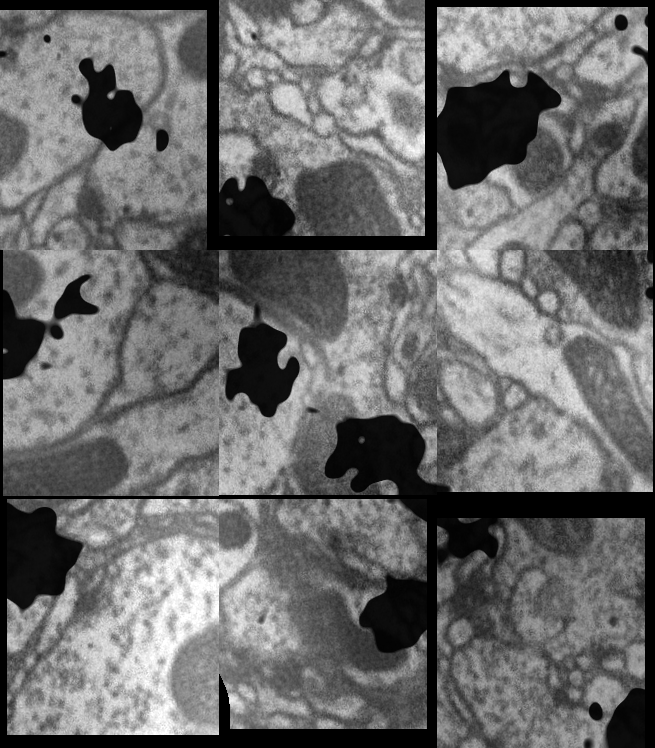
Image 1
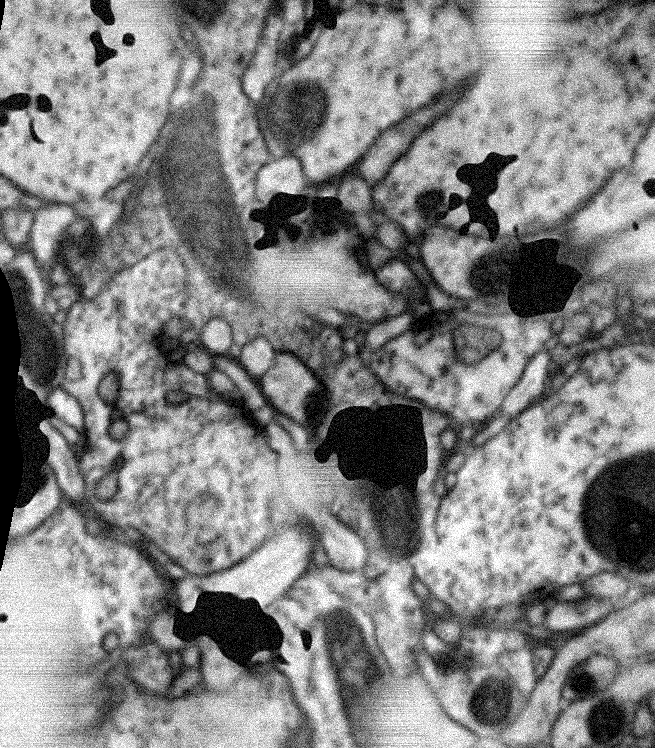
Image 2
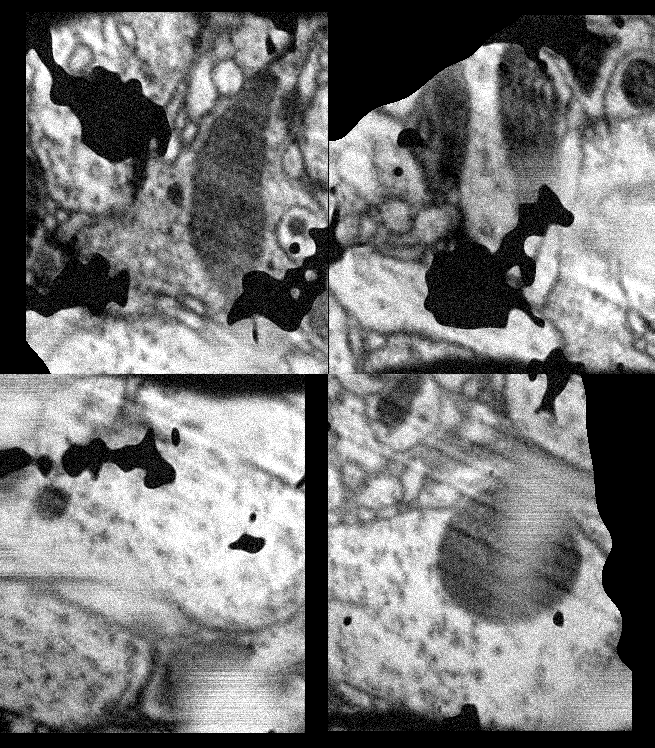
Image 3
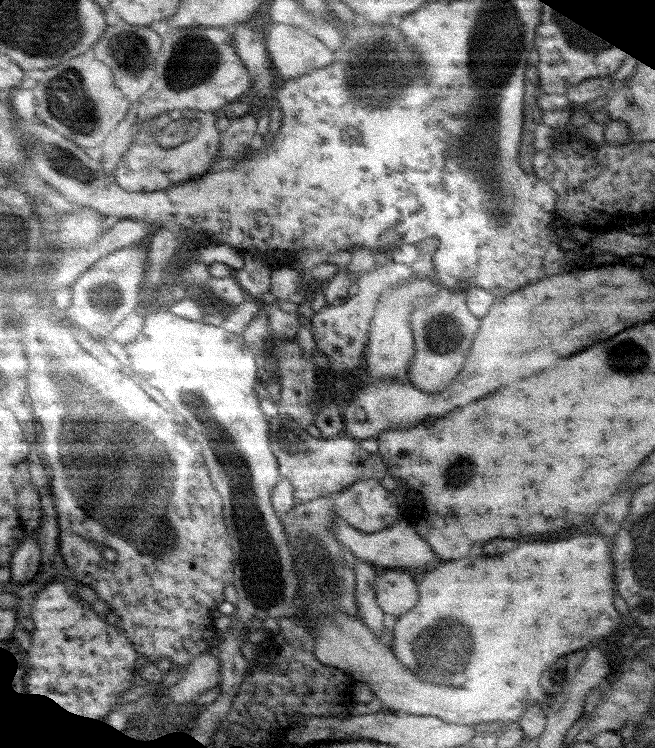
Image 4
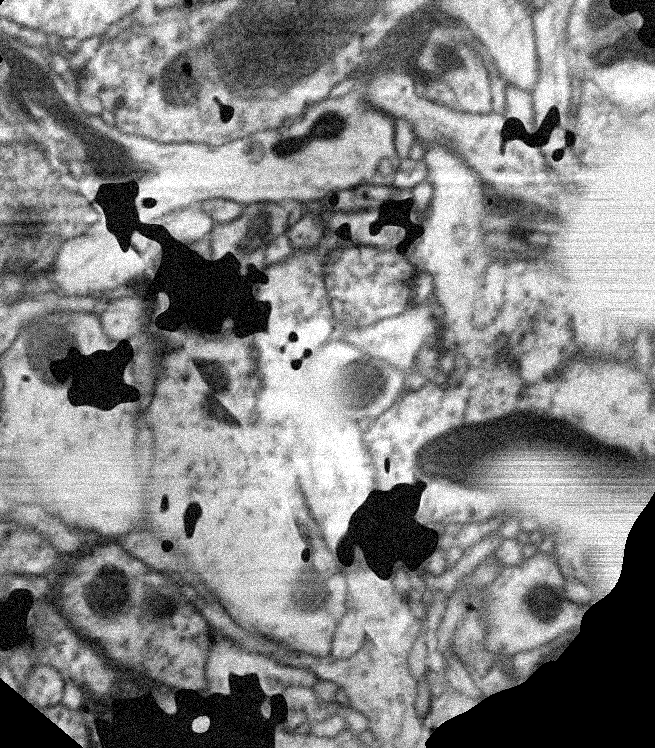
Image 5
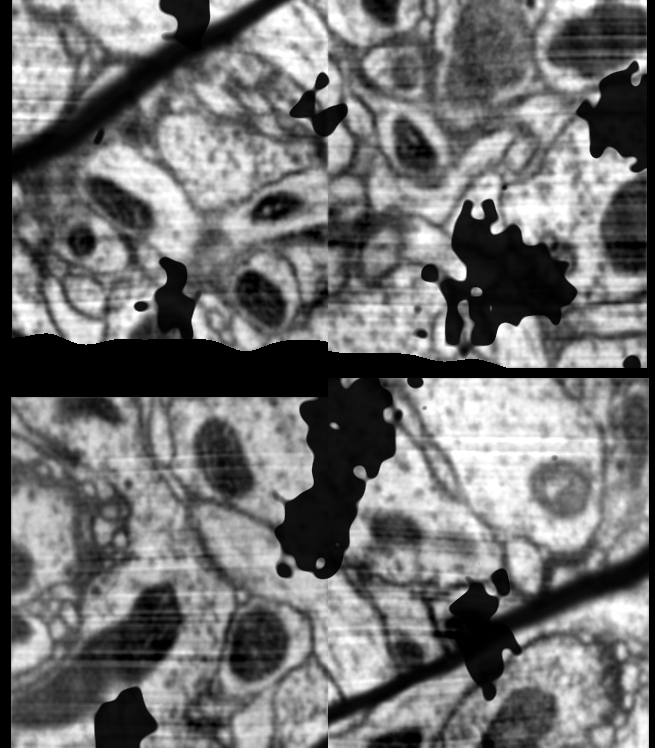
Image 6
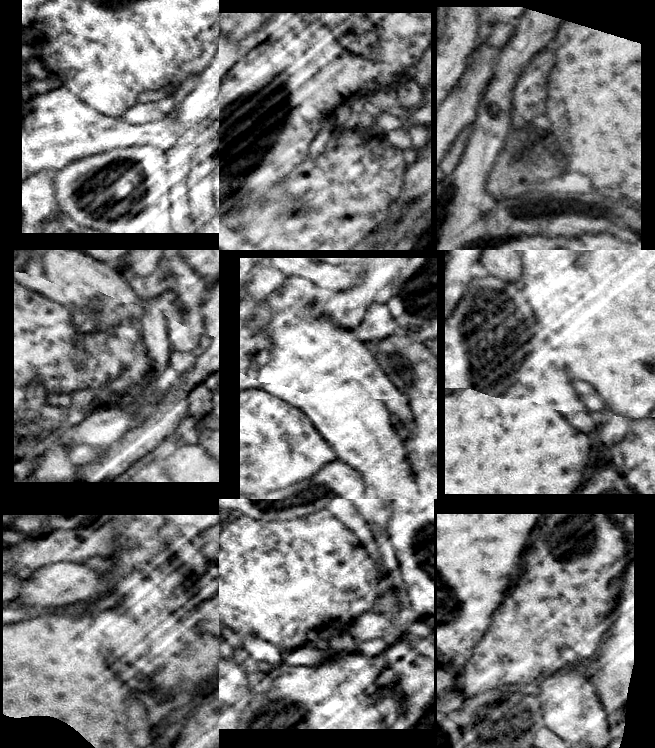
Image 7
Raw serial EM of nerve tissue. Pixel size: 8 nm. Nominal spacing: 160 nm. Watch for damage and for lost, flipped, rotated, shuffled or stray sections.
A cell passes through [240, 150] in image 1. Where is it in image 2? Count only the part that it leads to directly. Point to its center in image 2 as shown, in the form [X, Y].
[288, 387]

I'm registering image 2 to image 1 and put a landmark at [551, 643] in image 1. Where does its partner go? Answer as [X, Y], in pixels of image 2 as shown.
[172, 328]

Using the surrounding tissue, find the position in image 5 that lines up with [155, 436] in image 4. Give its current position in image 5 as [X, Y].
[295, 82]

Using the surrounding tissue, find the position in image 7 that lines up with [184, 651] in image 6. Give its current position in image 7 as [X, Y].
[256, 550]

